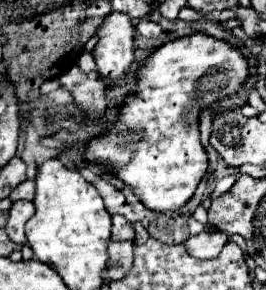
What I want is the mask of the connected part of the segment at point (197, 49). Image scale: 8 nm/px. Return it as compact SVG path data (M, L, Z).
M205 33L161 45L139 67L139 81L125 97L111 137L93 139L87 145L85 161L105 165L133 189L147 209L179 211L207 173L207 155L199 141L199 111L211 101L237 93L247 77L247 59L229 43Z

